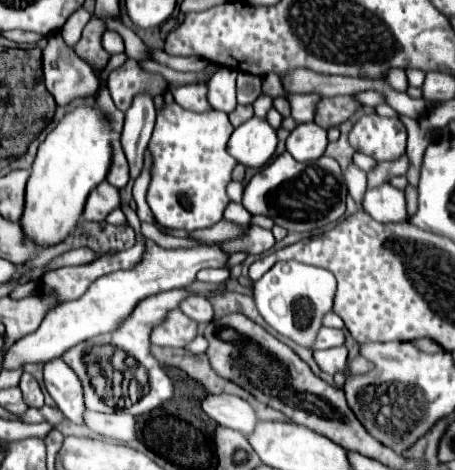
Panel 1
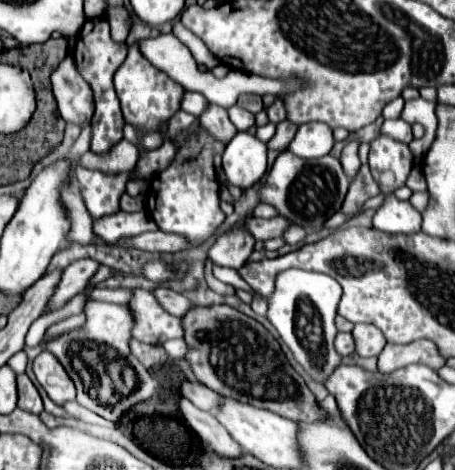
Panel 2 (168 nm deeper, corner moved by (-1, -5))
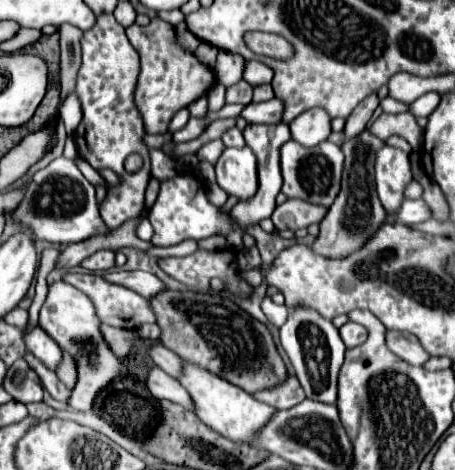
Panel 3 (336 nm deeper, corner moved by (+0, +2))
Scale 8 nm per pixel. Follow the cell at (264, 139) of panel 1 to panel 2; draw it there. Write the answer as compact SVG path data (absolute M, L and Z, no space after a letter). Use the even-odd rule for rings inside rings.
M238 133L222 153L226 185L240 187L242 191L256 185L266 169L266 145L252 133Z

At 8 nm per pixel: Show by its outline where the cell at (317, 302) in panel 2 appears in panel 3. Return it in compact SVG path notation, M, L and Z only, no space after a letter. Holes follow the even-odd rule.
M295 306L289 312L287 322L281 326L281 344L297 372L301 386L305 388L307 398L333 404L337 400L337 374L347 350L333 322L325 320L309 306Z

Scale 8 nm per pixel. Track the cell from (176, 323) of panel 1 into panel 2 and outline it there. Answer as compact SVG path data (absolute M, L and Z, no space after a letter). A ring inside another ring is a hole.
M134 287L128 307L134 319L132 335L138 341L150 345L162 345L168 339L182 337L180 319L162 311L162 307L158 305L158 301L150 291Z

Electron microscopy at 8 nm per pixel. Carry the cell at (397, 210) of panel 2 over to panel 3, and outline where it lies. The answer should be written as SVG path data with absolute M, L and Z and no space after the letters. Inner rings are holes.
M405 200L395 212L395 220L407 226L425 222L429 216L431 216L431 210L423 200Z

